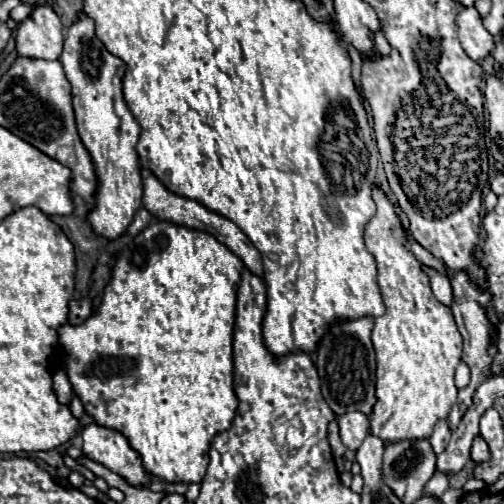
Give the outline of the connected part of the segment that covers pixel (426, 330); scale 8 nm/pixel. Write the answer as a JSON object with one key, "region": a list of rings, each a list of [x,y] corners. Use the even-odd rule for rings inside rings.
{"region":[[[373,187],[373,201],[377,203],[377,213],[375,213],[375,217],[373,217],[373,219],[367,223],[367,227],[365,227],[365,247],[367,247],[367,251],[375,257],[375,263],[377,263],[377,283],[379,283],[379,289],[381,289],[383,303],[385,303],[387,311],[385,311],[385,315],[381,315],[381,317],[375,319],[373,337],[371,337],[371,339],[373,339],[373,345],[375,345],[375,353],[377,353],[377,373],[375,373],[375,399],[377,399],[377,401],[375,401],[375,407],[373,407],[373,411],[371,411],[369,421],[371,421],[371,433],[373,433],[375,437],[379,437],[385,445],[389,445],[389,443],[405,441],[405,439],[409,439],[409,441],[429,439],[431,433],[433,433],[435,423],[437,423],[439,419],[443,419],[443,417],[449,415],[449,411],[451,411],[451,407],[453,407],[453,403],[455,403],[455,399],[457,399],[457,387],[455,387],[455,383],[453,383],[453,377],[455,377],[455,369],[457,369],[457,365],[459,365],[459,361],[461,361],[461,335],[459,335],[457,325],[455,325],[455,321],[453,321],[451,309],[449,309],[447,305],[441,305],[441,303],[433,297],[433,291],[429,289],[429,279],[427,279],[425,273],[421,271],[421,263],[419,263],[419,261],[415,259],[415,255],[409,251],[407,239],[405,239],[405,235],[403,235],[401,219],[397,217],[397,213],[395,213],[391,201],[385,197],[385,193],[383,193],[379,187]]]}

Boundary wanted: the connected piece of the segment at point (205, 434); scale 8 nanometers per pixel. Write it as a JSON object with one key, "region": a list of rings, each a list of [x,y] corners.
{"region":[[[149,223],[119,251],[97,315],[87,317],[81,325],[65,323],[57,329],[57,361],[53,351],[49,369],[65,367],[75,395],[93,421],[125,435],[141,455],[149,475],[167,483],[201,483],[209,465],[207,451],[213,435],[229,429],[235,417],[239,401],[233,393],[231,357],[235,293],[241,269],[241,259],[211,235],[173,223]]]}

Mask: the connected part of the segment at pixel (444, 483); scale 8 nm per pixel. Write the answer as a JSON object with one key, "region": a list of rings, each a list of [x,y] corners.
{"region":[[[437,473],[435,477],[431,477],[431,479],[427,481],[423,493],[425,493],[427,497],[439,499],[439,497],[447,491],[447,487],[449,487],[449,477],[445,477],[445,473]]]}

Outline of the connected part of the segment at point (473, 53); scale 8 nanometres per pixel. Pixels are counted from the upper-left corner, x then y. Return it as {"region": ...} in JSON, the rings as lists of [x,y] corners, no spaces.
{"region":[[[475,7],[463,9],[457,15],[457,33],[459,33],[461,47],[475,61],[485,59],[491,53],[491,49],[495,47],[493,35],[483,27],[481,17],[479,17]]]}

